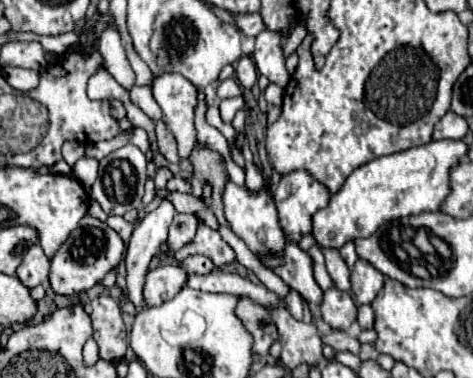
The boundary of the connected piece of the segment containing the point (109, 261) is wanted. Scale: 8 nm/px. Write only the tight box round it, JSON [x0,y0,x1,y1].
[48,213,126,297]

